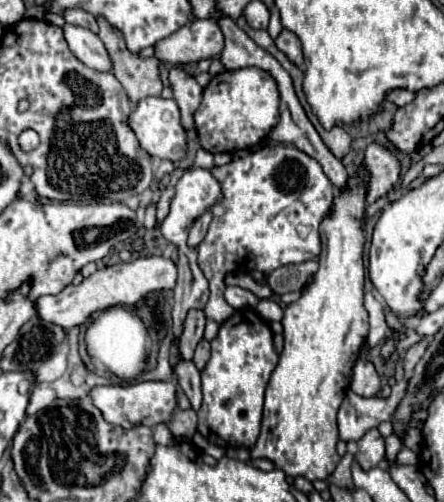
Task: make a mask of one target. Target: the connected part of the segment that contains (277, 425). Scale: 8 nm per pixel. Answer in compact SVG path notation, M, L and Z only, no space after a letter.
M351 174L347 190L337 192L333 202L333 214L321 224L321 244L319 270L315 280L303 292L303 296L289 304L283 316L283 336L285 346L279 356L279 364L271 372L271 378L265 388L263 404L263 422L257 444L249 450L253 458L265 458L283 470L287 476L303 476L307 480L325 480L331 476L339 462L337 446L337 410L343 402L345 392L349 390L351 370L357 362L359 348L369 332L369 316L363 306L363 216L365 216L365 180L369 176Z

